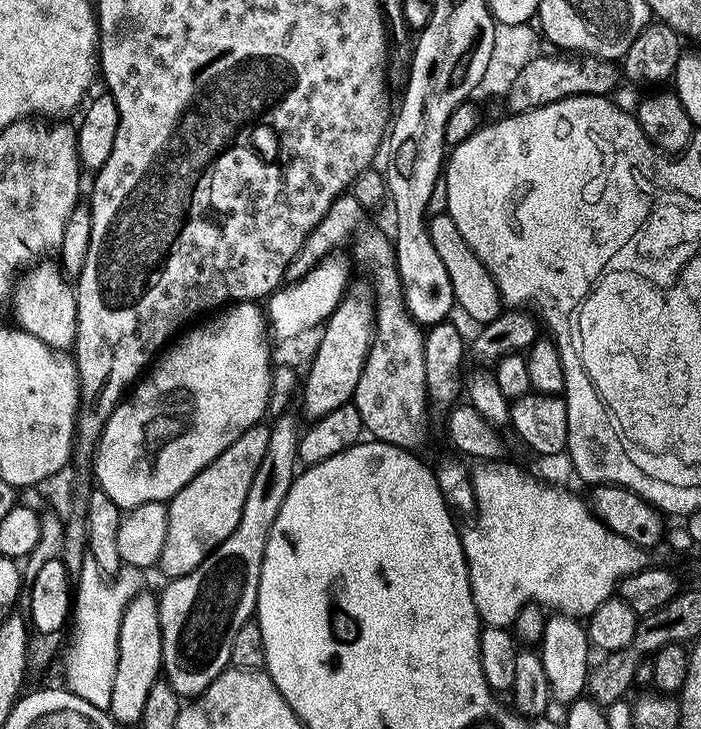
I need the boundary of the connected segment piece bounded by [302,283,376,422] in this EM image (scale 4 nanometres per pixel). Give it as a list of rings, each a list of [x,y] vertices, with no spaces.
[[[353,283],[344,293],[344,299],[324,321],[319,333],[320,345],[312,356],[308,377],[303,377],[304,412],[309,421],[321,420],[326,414],[338,410],[356,395],[358,378],[364,369],[368,351],[372,345],[373,329],[376,322],[373,289],[366,283]]]

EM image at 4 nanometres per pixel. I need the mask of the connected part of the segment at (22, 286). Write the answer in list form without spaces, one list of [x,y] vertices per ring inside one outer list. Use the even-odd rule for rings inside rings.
[[[36,268],[13,289],[12,303],[17,325],[34,334],[55,351],[67,351],[75,345],[77,336],[77,300],[73,285],[52,268]]]

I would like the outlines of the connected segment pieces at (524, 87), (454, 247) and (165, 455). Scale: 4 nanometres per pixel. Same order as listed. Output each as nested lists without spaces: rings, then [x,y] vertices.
[[[541,54],[521,69],[504,97],[508,108],[506,110],[511,115],[516,115],[572,96],[589,95],[602,98],[611,95],[618,80],[620,81],[619,69],[611,61],[601,60],[599,57],[565,57],[554,58]]]
[[[447,212],[443,214],[433,214],[428,218],[428,233],[434,245],[434,250],[442,258],[446,272],[450,276],[452,295],[457,307],[464,310],[465,314],[472,320],[478,322],[477,325],[489,324],[494,318],[500,316],[504,303],[497,284],[492,278],[491,272],[480,259],[476,252],[471,250],[461,231],[458,230],[457,223]]]
[[[256,302],[229,304],[223,310],[217,311],[211,318],[205,319],[200,323],[189,327],[187,331],[185,331],[183,335],[151,365],[147,375],[131,389],[126,402],[121,402],[116,405],[116,409],[112,411],[110,418],[106,422],[106,426],[102,430],[100,440],[96,443],[94,461],[96,460],[96,480],[100,483],[100,486],[98,486],[99,491],[108,495],[110,501],[116,503],[121,510],[127,510],[134,506],[142,506],[146,502],[168,502],[172,499],[172,496],[178,494],[192,478],[199,474],[204,467],[214,462],[228,446],[255,429],[257,425],[261,423],[259,420],[262,419],[263,416],[266,416],[268,412],[268,396],[271,394],[272,390],[274,363],[272,364],[272,356],[268,353],[268,340],[270,341],[270,336],[266,331],[265,309]]]

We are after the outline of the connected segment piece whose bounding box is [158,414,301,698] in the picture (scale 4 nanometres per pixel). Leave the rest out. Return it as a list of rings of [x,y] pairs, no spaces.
[[[283,414],[272,421],[268,428],[269,444],[250,482],[242,516],[233,533],[196,569],[184,577],[169,579],[164,593],[158,596],[162,672],[168,685],[181,698],[199,696],[231,665],[230,646],[234,646],[234,634],[238,634],[246,621],[253,619],[256,611],[266,542],[274,518],[278,518],[278,510],[282,510],[282,502],[286,502],[286,494],[290,494],[292,481],[298,475],[296,446],[300,443],[301,433],[296,432],[296,420],[290,414]]]

